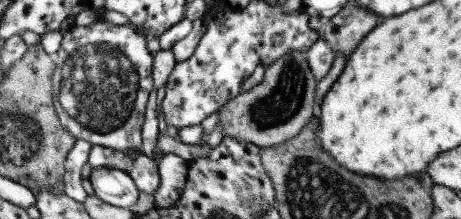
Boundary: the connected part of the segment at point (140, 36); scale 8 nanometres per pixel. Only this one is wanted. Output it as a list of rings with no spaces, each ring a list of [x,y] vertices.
[[[94,21],[89,26],[70,24],[63,26],[62,45],[54,56],[54,108],[62,126],[76,139],[84,139],[92,145],[102,145],[122,153],[136,151],[142,146],[142,124],[148,95],[153,89],[153,59],[148,49],[148,36],[132,24],[116,25],[106,21]]]

